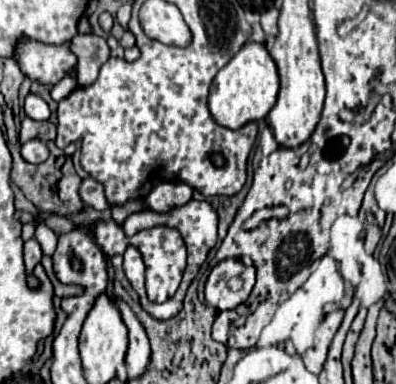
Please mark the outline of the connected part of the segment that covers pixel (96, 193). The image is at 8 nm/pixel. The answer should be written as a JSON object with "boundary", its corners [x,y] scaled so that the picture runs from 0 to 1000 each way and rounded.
{"boundary":[[[230,461],[205,477],[199,508],[205,508],[205,518],[215,523],[215,534],[225,534],[225,539],[235,539],[235,544],[245,544],[245,549],[275,544],[275,523],[270,523],[270,513],[265,513],[265,503],[260,503],[260,492],[255,492],[255,477],[235,471]]]}

